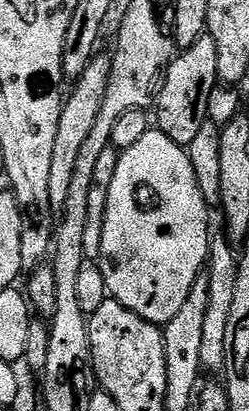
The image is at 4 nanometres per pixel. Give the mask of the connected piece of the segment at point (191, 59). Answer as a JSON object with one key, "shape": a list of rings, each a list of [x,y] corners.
{"shape":[[[204,35],[192,43],[192,47],[181,50],[166,67],[160,81],[162,90],[156,106],[156,125],[172,143],[189,147],[192,139],[208,120],[208,95],[212,95],[215,85],[219,84],[216,67],[216,39]]]}

